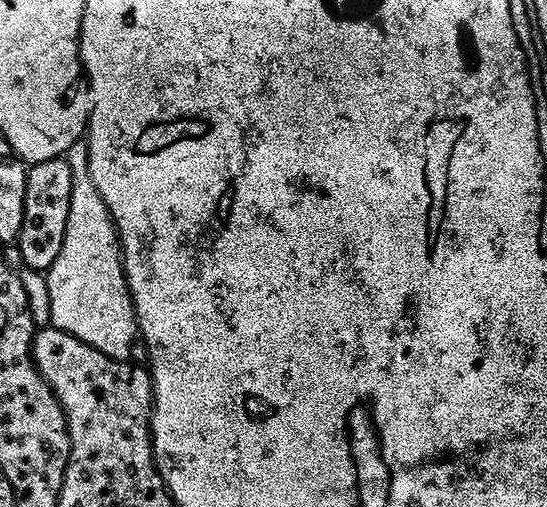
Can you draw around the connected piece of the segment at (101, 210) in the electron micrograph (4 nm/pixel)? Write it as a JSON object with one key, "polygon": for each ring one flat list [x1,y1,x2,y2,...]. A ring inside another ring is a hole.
{"polygon":[[88,139,75,142,67,159,73,175,71,214,67,218,63,250,59,250,59,258,55,258,55,266,51,266,47,274,51,324,99,350,104,356,125,362,132,357,129,355,133,352,133,339,136,341,139,336,137,312,133,309,133,295,125,277,117,229,91,178]]}

